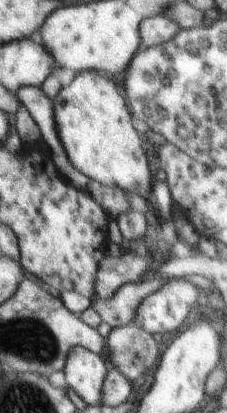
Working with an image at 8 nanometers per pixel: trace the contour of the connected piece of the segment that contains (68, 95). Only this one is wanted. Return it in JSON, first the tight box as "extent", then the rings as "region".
{"extent":[51,71,158,217],"region":[[[97,71],[80,72],[76,75],[51,100],[54,103],[59,141],[71,165],[84,177],[109,188],[116,187],[124,192],[140,195],[158,217],[148,189],[150,173],[146,167],[146,157],[140,139],[130,123],[126,99],[120,95],[120,89],[118,83],[112,83],[108,79],[108,75]]]}

